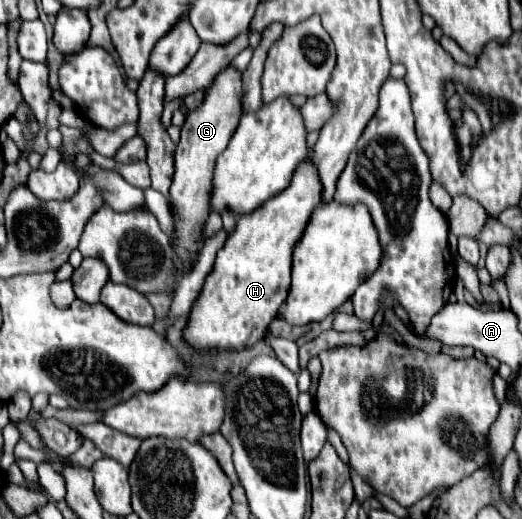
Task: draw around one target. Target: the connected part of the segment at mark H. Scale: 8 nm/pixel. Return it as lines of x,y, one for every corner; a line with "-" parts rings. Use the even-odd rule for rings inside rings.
305,159
305,163
299,165
287,189
273,195
251,215
243,215
225,245
217,251
215,265
207,275
183,329
183,339
193,349
243,351
267,333
269,323
275,319
287,297
293,245
321,201
321,183
309,161
311,159

